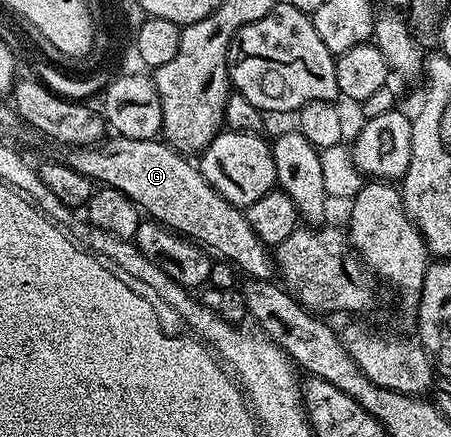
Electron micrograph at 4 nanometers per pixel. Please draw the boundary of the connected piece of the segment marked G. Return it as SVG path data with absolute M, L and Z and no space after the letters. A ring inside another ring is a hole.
M116 135L106 136L96 145L74 145L64 150L63 160L79 175L87 175L95 183L118 189L127 195L157 224L196 241L218 258L232 262L246 278L267 281L274 276L275 261L270 246L264 245L251 231L244 212L238 206L227 203L211 183L193 165L188 156L177 152L161 139L127 139Z

